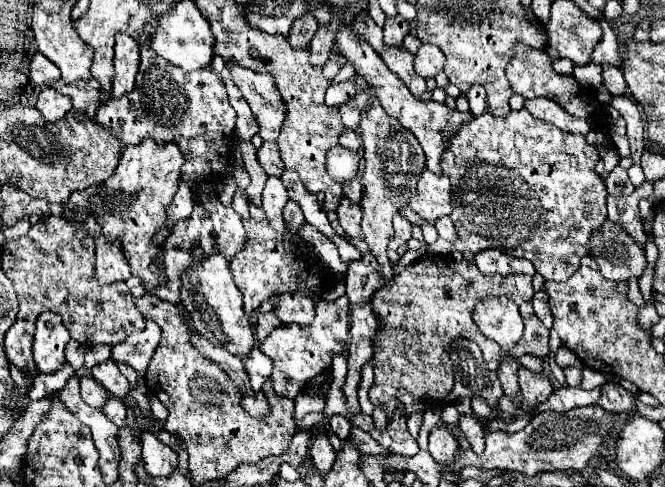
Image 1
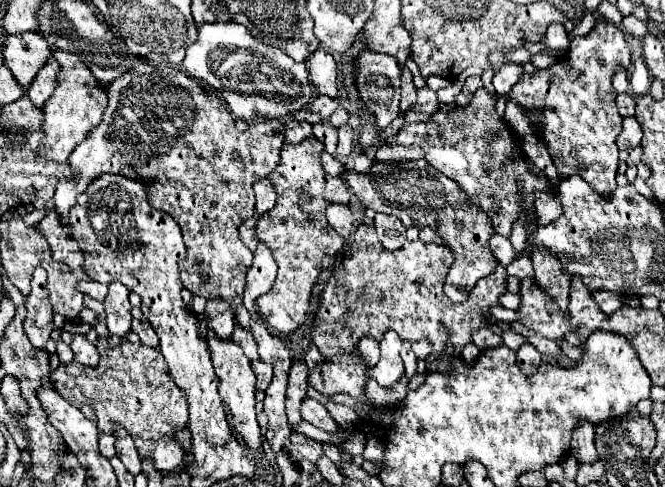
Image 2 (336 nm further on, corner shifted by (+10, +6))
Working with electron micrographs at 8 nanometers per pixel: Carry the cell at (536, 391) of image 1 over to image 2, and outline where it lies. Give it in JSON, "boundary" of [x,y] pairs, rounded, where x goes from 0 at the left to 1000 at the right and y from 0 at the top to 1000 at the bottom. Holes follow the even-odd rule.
{"boundary":[[[786,704],[780,713],[780,721],[777,721],[777,749],[783,754],[783,762],[789,770],[805,766],[811,758],[811,749],[814,749],[814,737],[817,737],[814,725],[798,704]]]}

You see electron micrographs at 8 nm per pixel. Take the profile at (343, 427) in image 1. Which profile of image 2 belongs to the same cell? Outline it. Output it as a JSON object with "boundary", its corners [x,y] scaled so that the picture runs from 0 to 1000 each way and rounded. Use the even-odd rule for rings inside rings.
{"boundary":[[[459,815],[459,828],[453,828],[453,856],[459,864],[465,864],[468,873],[474,873],[477,881],[486,881],[492,889],[510,889],[510,873],[501,864],[501,856],[495,852],[495,844],[489,840],[486,828]]]}

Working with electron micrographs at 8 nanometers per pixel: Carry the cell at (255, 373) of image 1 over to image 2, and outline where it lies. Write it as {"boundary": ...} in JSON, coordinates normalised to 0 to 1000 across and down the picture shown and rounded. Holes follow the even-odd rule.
{"boundary":[[[377,741],[377,754],[380,754],[380,766],[386,770],[386,799],[398,803],[408,786],[411,754],[405,754],[405,745],[395,745],[395,741]]]}

